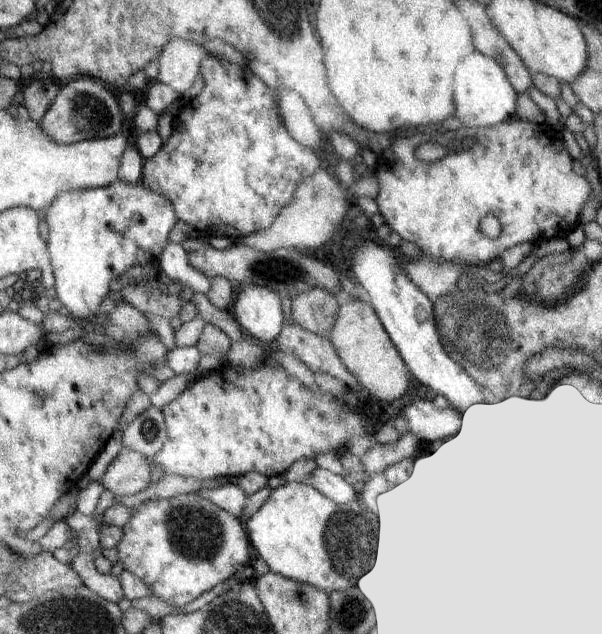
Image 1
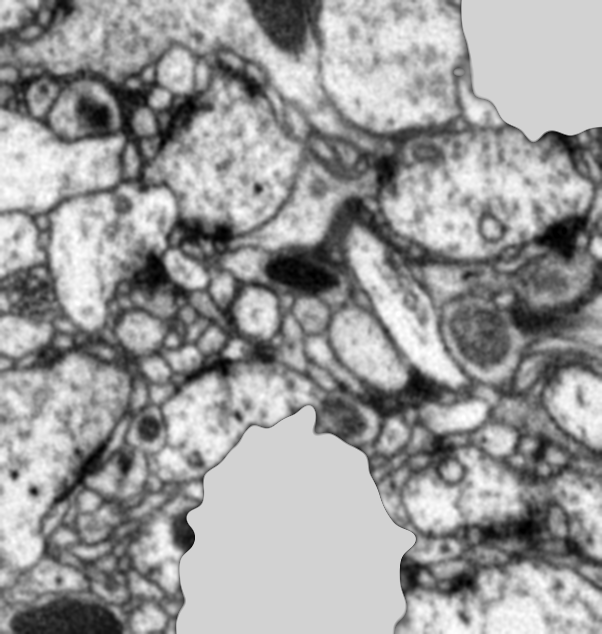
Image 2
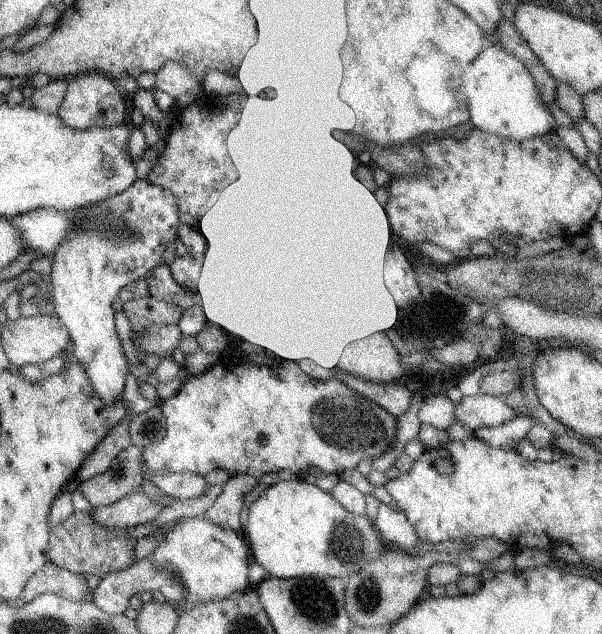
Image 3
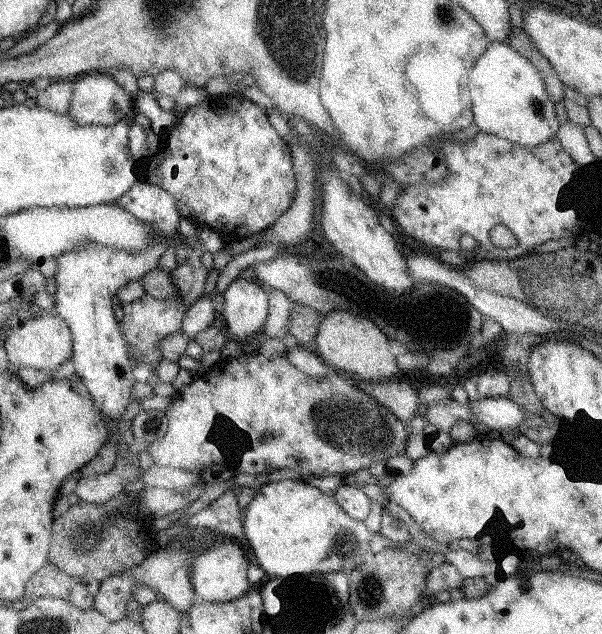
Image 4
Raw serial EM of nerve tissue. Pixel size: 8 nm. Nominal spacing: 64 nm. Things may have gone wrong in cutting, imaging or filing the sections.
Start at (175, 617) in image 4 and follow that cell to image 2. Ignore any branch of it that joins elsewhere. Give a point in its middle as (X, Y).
(149, 619)

